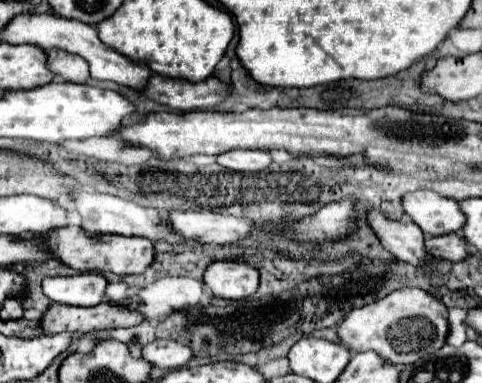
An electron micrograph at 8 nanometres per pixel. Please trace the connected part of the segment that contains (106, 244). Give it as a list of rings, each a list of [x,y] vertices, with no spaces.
[[[67,226],[47,234],[51,250],[55,250],[57,260],[75,268],[77,272],[113,272],[117,276],[141,274],[145,272],[155,258],[153,242],[141,236],[121,236],[121,234],[101,234],[99,238],[87,236],[77,226]]]

